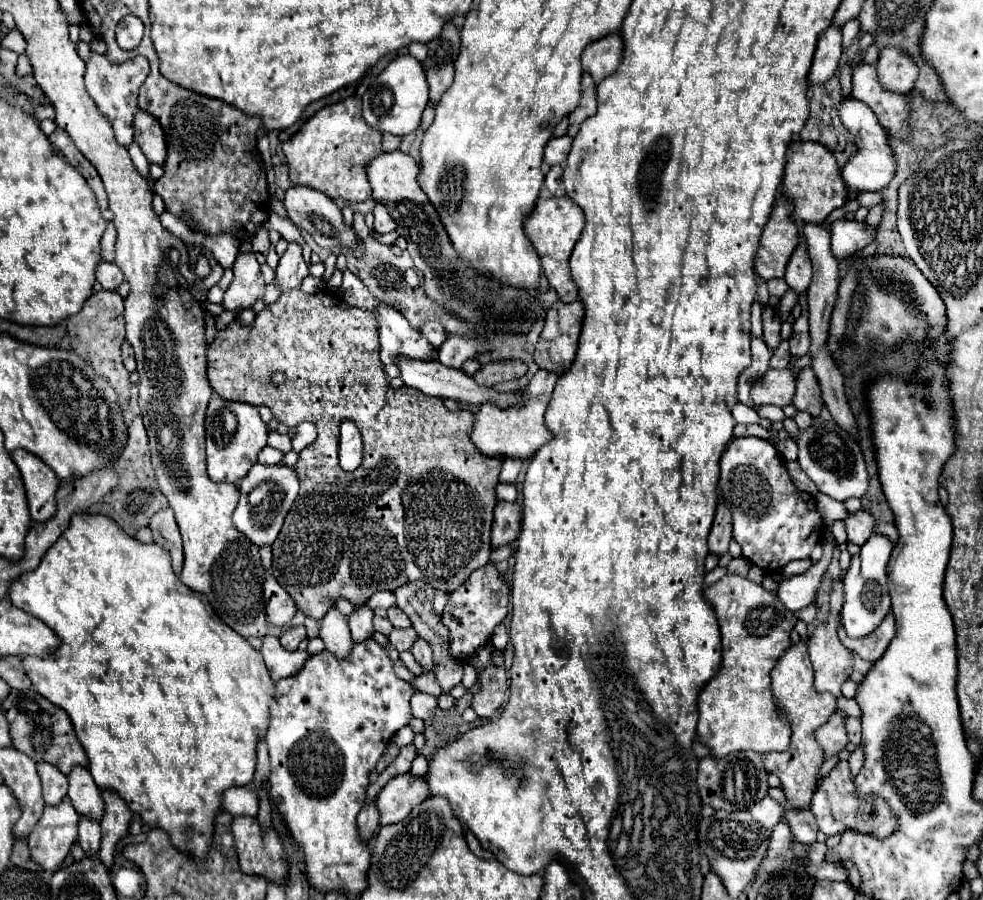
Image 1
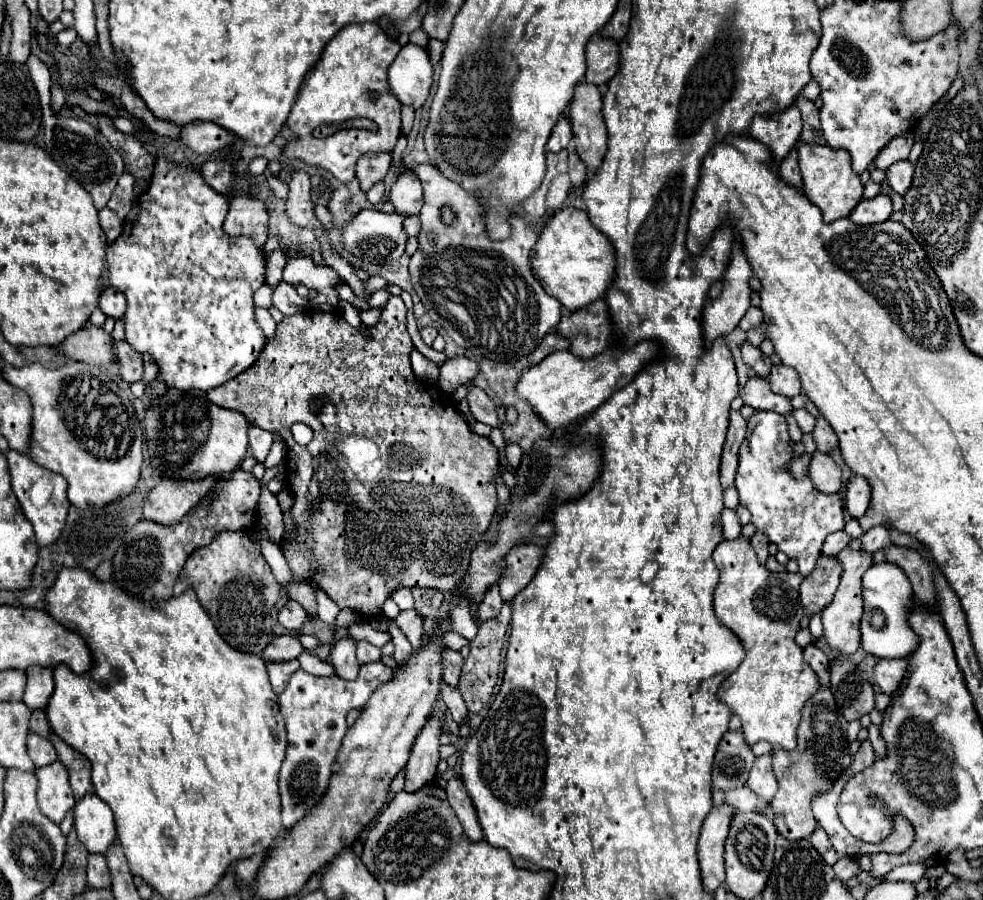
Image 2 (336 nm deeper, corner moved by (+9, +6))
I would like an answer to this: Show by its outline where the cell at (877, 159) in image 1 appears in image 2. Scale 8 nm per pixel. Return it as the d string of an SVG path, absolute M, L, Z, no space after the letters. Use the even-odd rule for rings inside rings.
M895 161L885 173L887 173L889 185L891 185L899 195L903 195L903 193L909 189L909 185L911 185L913 163L911 163L911 161Z

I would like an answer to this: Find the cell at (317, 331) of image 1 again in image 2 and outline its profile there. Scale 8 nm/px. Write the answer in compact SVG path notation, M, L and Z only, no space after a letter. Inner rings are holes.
M389 297L389 301L381 307L381 317L379 321L373 325L373 327L367 327L367 335L361 333L359 329L355 329L353 325L349 325L345 319L343 319L343 313L339 309L335 311L321 311L317 307L307 307L305 311L301 313L295 313L291 317L283 317L281 323L277 323L277 331L275 331L275 337L269 339L261 351L261 355L257 357L257 361L245 369L245 373L237 375L235 379L231 379L229 383L221 385L221 387L215 387L213 391L207 391L207 397L209 401L217 403L219 407L225 407L225 409L233 409L233 411L239 411L243 413L251 425L255 427L261 427L265 431L277 431L281 433L281 437L285 439L287 443L287 483L289 483L289 489L293 493L293 505L289 507L287 515L293 523L293 529L287 529L283 531L283 537L281 537L281 551L287 559L287 565L293 573L293 579L299 579L299 581L311 581L315 583L327 597L331 597L341 609L343 607L349 607L349 609L355 609L357 613L361 615L381 615L383 613L383 601L387 597L391 597L391 593L395 589L401 589L401 587L431 587L431 589L439 589L443 593L449 593L453 591L465 571L469 569L469 563L471 563L471 553L473 553L473 547L481 541L483 533L489 529L489 523L493 519L493 513L495 513L495 507L497 507L497 493L495 493L495 477L499 475L499 451L497 447L491 443L489 437L481 437L477 435L469 425L467 421L457 413L453 401L447 397L447 393L439 391L437 387L427 387L423 385L421 381L417 381L413 369L411 369L411 363L409 363L409 351L411 351L413 343L411 343L411 337L407 333L407 307L403 303L401 297ZM313 401L321 401L321 411L313 411L311 409L311 403ZM293 423L305 423L313 429L313 441L309 445L299 445L295 443L293 435L291 435L291 425ZM341 437L367 437L367 439L373 439L375 445L379 447L379 459L383 463L383 469L379 471L379 475L375 477L359 477L357 473L353 473L347 465L347 459L343 457L343 453L337 449L337 439Z

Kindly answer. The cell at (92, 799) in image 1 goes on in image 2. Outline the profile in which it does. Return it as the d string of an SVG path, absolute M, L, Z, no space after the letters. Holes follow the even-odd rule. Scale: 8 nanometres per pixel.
M87 793L77 801L73 809L73 827L89 853L105 853L117 837L111 807L95 793Z

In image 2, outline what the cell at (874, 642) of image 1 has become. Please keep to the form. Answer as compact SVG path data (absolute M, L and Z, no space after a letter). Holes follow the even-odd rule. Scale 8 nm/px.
M877 659L873 667L873 675L879 689L891 695L899 687L901 675L905 675L905 667L907 667L905 659Z

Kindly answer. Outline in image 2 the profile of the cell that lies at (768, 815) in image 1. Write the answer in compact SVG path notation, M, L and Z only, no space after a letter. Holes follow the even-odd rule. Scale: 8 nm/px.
M771 755L757 757L753 763L753 769L749 771L749 781L747 787L761 797L763 801L771 801L777 793L777 779L771 767Z

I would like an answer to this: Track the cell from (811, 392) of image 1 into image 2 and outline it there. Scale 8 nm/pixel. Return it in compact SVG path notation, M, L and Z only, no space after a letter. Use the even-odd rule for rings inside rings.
M823 415L817 417L817 423L815 423L815 429L813 429L811 435L817 443L817 449L823 451L823 453L829 453L831 449L837 447L837 435L835 435L835 431L831 429L831 425L827 423L827 419Z

